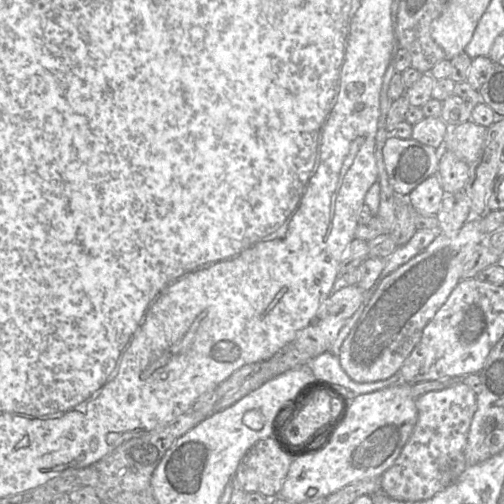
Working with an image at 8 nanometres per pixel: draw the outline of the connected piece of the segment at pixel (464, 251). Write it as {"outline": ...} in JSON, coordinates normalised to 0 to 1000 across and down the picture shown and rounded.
{"outline":[[[952,433],[933,435],[921,444],[921,448],[911,458],[899,464],[867,464],[863,476],[835,502],[813,514],[804,524],[792,528],[786,536],[772,542],[766,550],[750,552],[750,558],[740,567],[740,571],[736,575],[728,575],[724,589],[724,611],[720,615],[720,621],[716,623],[716,627],[712,629],[712,633],[708,635],[708,639],[692,659],[692,663],[688,665],[671,700],[677,728],[696,752],[700,752],[706,758],[744,758],[752,754],[770,752],[772,748],[790,740],[802,714],[810,708],[810,704],[815,700],[819,690],[831,679],[837,665],[837,657],[845,647],[845,643],[863,625],[867,615],[883,601],[897,575],[915,558],[917,536],[923,524],[929,520],[929,516],[942,500],[944,492],[954,490],[956,486],[966,486],[964,484],[966,468],[968,466],[960,464],[952,456]]]}

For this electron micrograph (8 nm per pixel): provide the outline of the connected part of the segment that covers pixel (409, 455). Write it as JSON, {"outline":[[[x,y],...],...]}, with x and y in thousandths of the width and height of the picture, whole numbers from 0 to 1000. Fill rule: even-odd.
{"outline":[[[913,758],[823,790],[829,831],[780,923],[756,942],[756,974],[788,994],[845,992],[897,960],[923,933],[929,855],[946,813],[946,784]]]}

